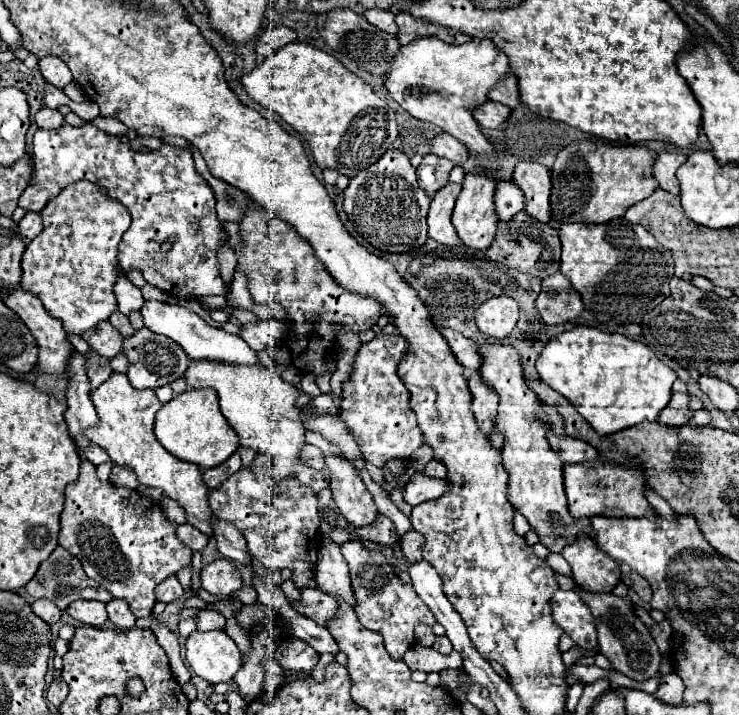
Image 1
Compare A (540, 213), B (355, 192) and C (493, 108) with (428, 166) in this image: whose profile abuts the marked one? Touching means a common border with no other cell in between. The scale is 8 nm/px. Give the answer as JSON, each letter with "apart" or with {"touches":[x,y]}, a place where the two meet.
{"A":"apart","B":{"touches":[420,186]},"C":"apart"}

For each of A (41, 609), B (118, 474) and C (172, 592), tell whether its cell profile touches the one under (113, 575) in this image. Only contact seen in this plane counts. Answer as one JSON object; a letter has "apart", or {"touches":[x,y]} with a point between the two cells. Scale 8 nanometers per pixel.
{"A":"apart","B":{"touches":[121,486]},"C":{"touches":[160,583]}}

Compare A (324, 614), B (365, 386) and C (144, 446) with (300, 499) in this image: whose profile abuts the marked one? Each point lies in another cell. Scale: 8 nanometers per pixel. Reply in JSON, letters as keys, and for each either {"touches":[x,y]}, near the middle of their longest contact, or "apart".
{"A":{"touches":[308,587]},"B":"apart","C":{"touches":[208,504]}}

